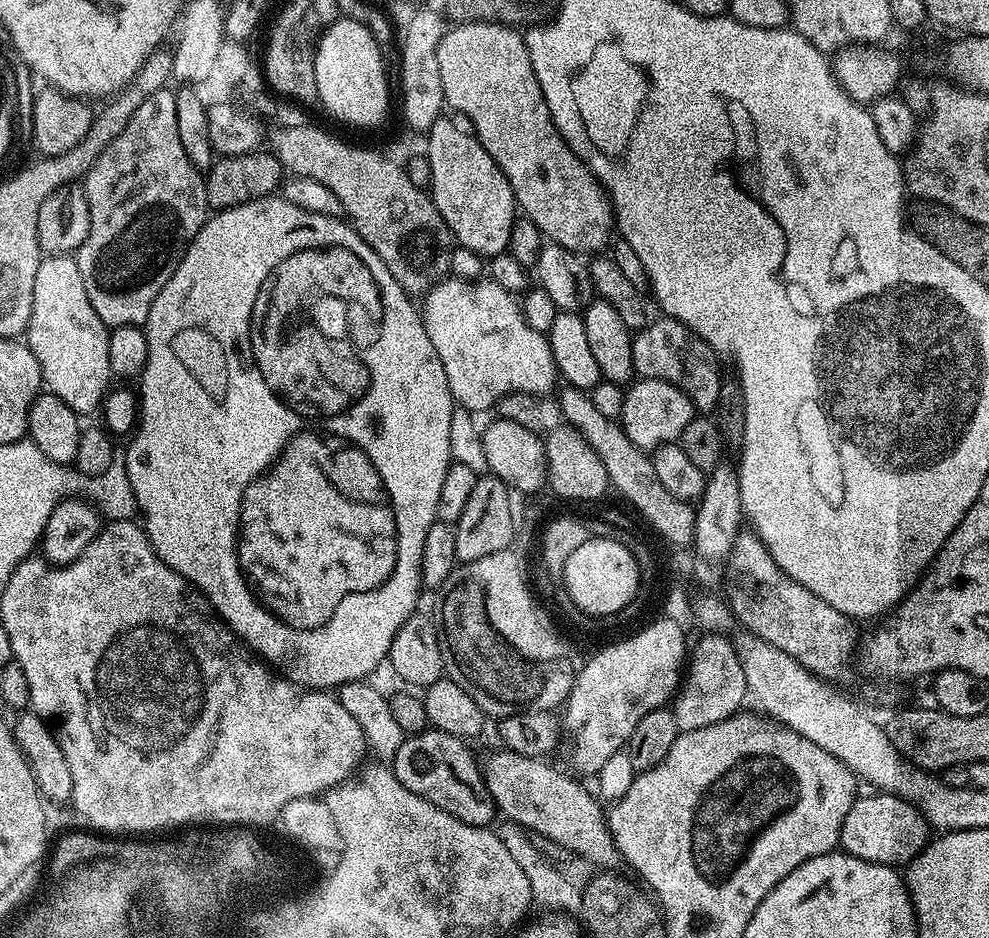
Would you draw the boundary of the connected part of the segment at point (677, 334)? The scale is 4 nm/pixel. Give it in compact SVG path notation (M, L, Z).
M661 315L659 319L653 319L645 328L639 329L633 335L632 353L635 375L646 380L658 378L670 382L687 394L697 413L715 413L722 381L720 364L716 361L717 353L707 339L695 340L692 337L695 336L693 329L687 328L673 316Z

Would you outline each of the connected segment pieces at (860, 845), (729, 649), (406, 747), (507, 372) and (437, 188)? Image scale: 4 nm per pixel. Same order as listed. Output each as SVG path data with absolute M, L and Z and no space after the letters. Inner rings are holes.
M887 794L861 795L850 806L850 814L842 822L839 847L854 858L875 864L907 866L930 839L924 815L910 802Z
M724 634L706 636L706 639L704 637L699 639L691 649L684 683L681 692L675 697L672 708L676 718L676 725L683 732L701 729L704 726L713 725L714 722L722 721L730 715L735 715L741 709L743 700L746 700L747 686L740 656L736 652L735 643L730 642L728 638Z
M434 727L417 736L405 735L395 757L390 760L392 773L414 794L426 798L438 810L446 810L454 818L479 828L491 825L492 815L497 815L496 803L484 785L484 774L478 756L468 749L469 745L454 734L439 732Z
M445 278L437 280L427 292L423 293L422 315L424 317L424 325L426 326L426 334L430 334L430 342L434 342L434 350L438 354L438 359L442 361L442 370L446 370L446 382L450 386L450 394L453 401L459 407L467 408L473 414L481 414L489 408L495 409L496 403L506 394L511 392L529 392L535 396L547 397L548 391L552 387L555 389L558 384L558 373L556 370L556 362L554 354L548 345L548 337L545 333L534 330L534 326L530 326L524 320L524 315L520 309L517 297L511 296L506 290L502 290L502 286L498 286L493 280L481 278L478 280L470 280L467 278Z
M441 118L428 129L426 155L432 171L430 195L459 247L474 250L485 258L497 256L508 250L510 230L518 218L516 195L494 158L490 158L475 135L464 128Z

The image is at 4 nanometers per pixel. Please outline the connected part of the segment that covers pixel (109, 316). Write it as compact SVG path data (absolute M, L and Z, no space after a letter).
M159 88L157 92L150 94L150 98L146 98L146 102L142 102L142 106L138 106L134 118L130 118L130 126L126 126L126 130L122 130L122 134L118 134L118 138L114 138L114 142L110 142L110 146L106 146L106 150L102 150L102 158L98 158L98 162L94 162L94 166L89 170L87 176L83 177L82 191L90 210L90 230L86 242L82 242L82 246L76 249L74 255L78 274L82 274L82 286L86 286L86 298L90 298L90 306L94 306L98 318L102 318L102 322L107 324L109 329L122 326L142 326L146 322L146 318L150 314L150 306L154 306L154 298L158 298L162 286L166 286L166 282L170 282L170 274L174 274L174 270L178 270L178 262L186 254L190 242L200 233L201 226L208 221L210 209L204 182L205 177L192 165L190 158L186 158L186 150L182 150L182 142L178 138L176 92L168 88Z

